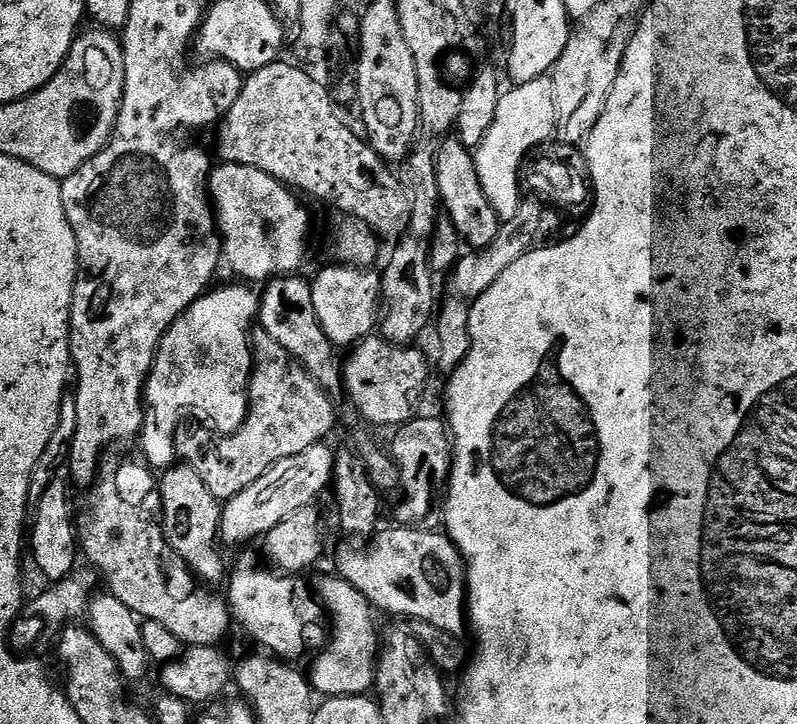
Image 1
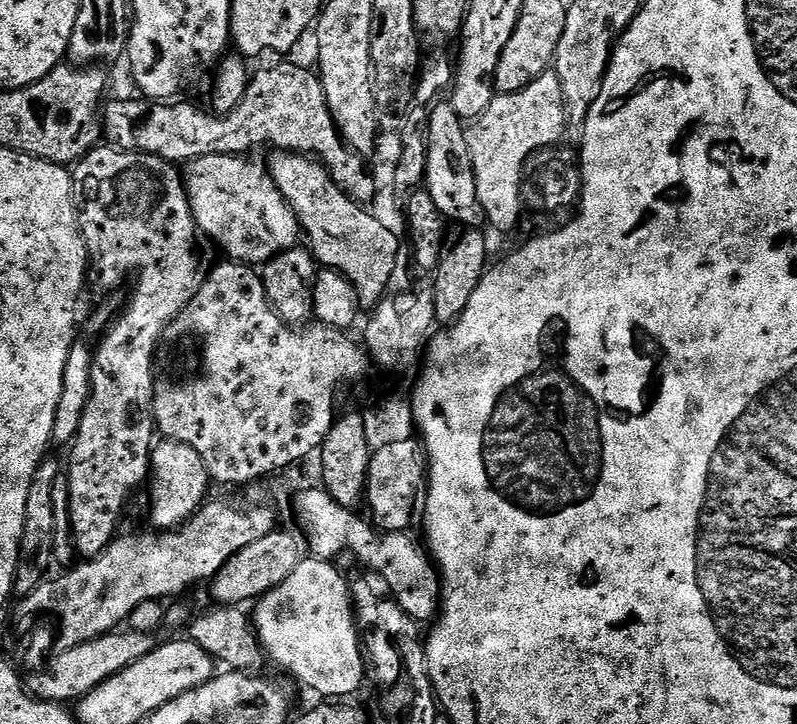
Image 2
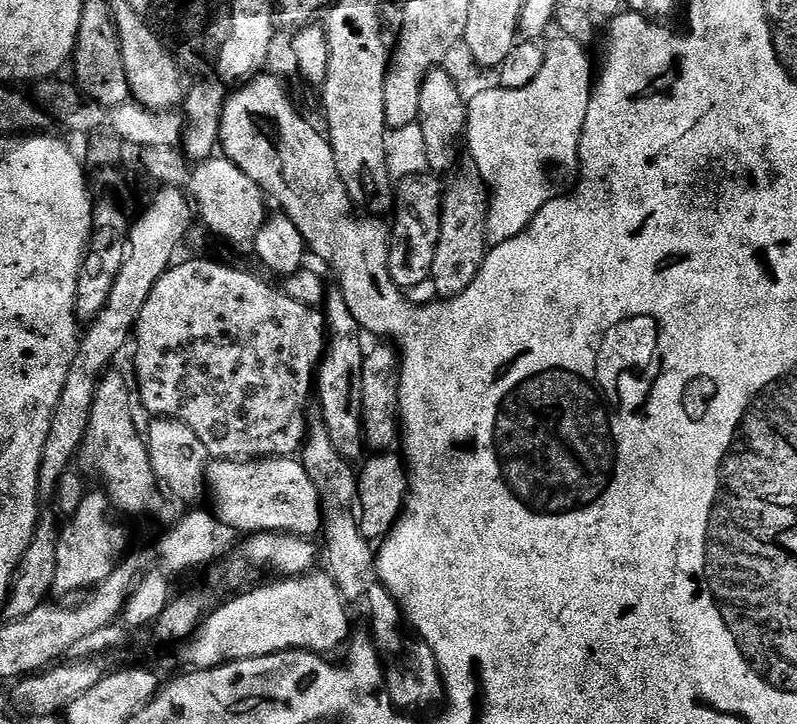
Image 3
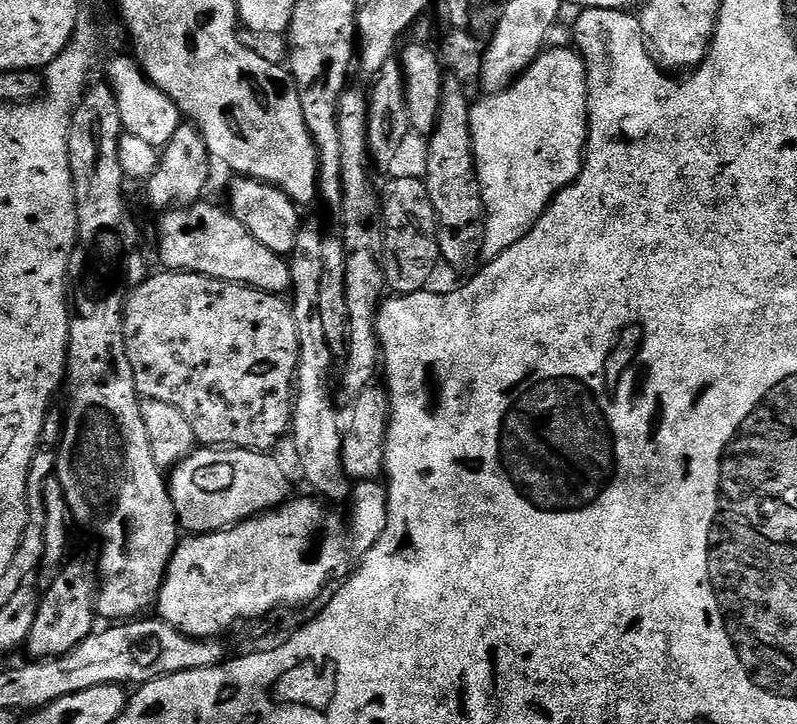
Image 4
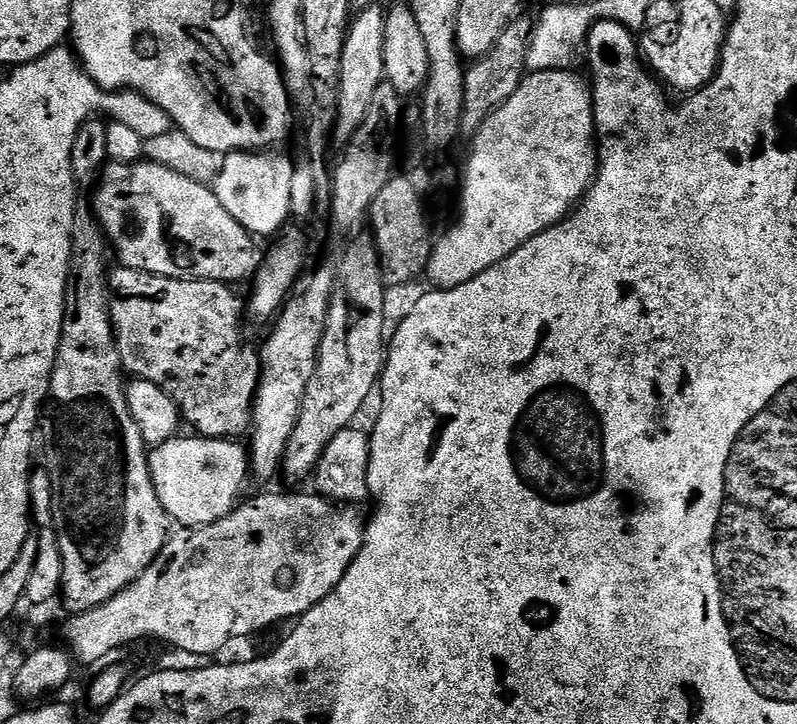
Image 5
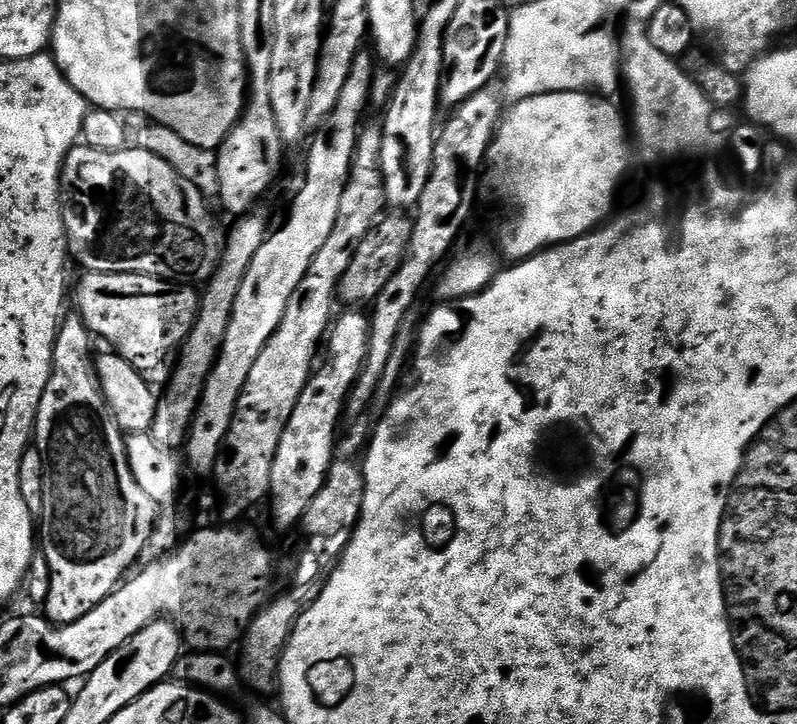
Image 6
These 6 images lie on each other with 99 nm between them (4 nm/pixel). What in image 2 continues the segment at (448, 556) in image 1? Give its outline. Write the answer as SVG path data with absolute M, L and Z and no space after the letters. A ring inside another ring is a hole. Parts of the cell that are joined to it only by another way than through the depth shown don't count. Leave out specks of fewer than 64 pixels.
M316 486L316 488L308 488L305 492L300 492L296 496L296 516L300 519L300 524L298 523L299 531L303 532L304 536L308 540L308 551L311 553L313 557L317 560L331 560L335 561L337 559L336 556L340 556L343 552L349 552L350 555L353 556L354 559L357 560L360 564L365 564L367 571L369 573L376 573L381 575L382 578L389 583L390 590L392 591L392 596L395 601L404 608L408 615L412 616L412 619L417 622L424 622L424 620L429 620L429 622L435 621L437 619L438 613L442 608L442 577L429 553L426 551L425 545L423 543L420 544L415 540L415 535L409 534L407 532L390 532L387 530L381 531L382 534L379 536L378 533L375 532L374 529L371 528L370 525L367 524L366 521L363 520L362 517L356 516L360 514L353 514L349 509L343 508L342 506L338 506L338 502L334 502L334 498L330 495L329 492L325 492L323 487Z

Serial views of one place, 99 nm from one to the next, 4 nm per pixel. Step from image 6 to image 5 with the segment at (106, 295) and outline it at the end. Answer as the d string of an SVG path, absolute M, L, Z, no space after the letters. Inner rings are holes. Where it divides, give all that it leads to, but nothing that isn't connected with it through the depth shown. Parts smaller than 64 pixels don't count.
M116 266L111 269L108 277L108 291L111 296L110 311L112 313L112 330L116 333L116 345L120 351L122 368L129 377L154 382L174 398L174 402L180 408L180 414L185 425L195 430L199 435L210 440L223 440L225 438L244 438L251 433L253 409L256 402L256 391L260 386L262 375L262 356L259 351L252 348L244 348L244 312L246 316L246 304L232 293L233 289L227 284L217 280L179 280L178 278L166 278L155 276L149 272L140 272L137 268L125 268Z

